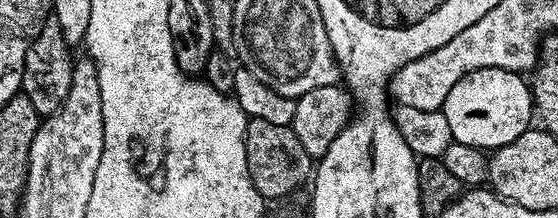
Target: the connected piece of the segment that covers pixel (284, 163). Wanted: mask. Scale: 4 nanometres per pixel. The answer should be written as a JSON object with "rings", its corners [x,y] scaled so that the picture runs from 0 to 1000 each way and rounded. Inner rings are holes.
{"rings":[[[446,546],[441,578],[441,761],[462,890],[487,922],[500,899],[520,894],[550,826],[554,839],[563,789],[563,720],[548,706],[541,651],[534,651],[534,615],[527,615],[522,578]]]}

